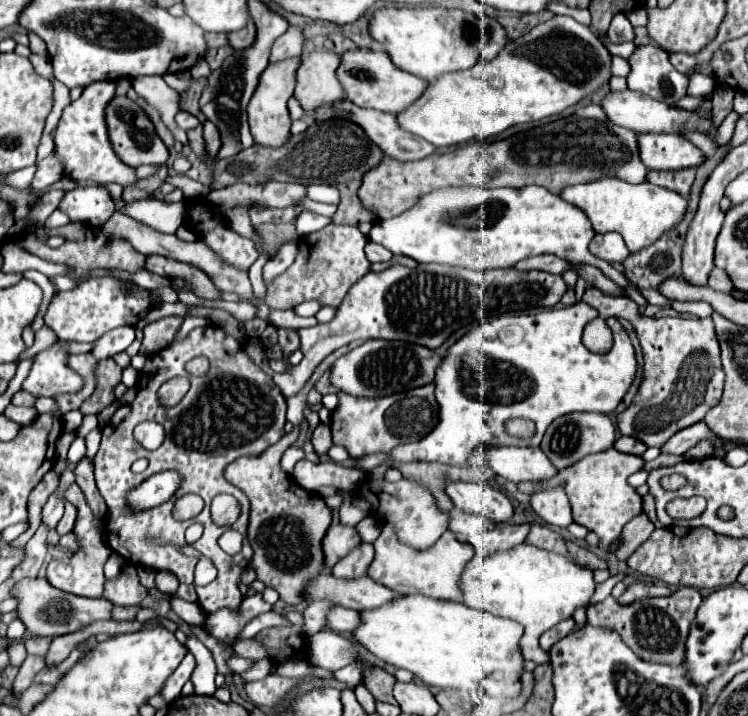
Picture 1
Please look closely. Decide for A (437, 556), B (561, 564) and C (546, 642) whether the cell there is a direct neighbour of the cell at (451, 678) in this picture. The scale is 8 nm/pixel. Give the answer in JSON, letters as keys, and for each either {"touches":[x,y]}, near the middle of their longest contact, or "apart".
{"A":{"touches":[432,597]},"B":{"touches":[505,618]},"C":"apart"}

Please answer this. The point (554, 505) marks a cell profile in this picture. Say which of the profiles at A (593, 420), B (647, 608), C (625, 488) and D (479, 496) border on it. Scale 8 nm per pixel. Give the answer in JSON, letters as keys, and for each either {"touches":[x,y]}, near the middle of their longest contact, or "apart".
{"A":"apart","B":"apart","C":{"touches":[565,494]},"D":"apart"}

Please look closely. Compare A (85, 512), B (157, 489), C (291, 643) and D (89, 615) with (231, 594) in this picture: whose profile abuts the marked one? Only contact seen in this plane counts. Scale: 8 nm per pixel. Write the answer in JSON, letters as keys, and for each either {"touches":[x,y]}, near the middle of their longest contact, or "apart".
{"A":{"touches":[105,537]},"B":{"touches":[162,502]},"C":"apart","D":"apart"}

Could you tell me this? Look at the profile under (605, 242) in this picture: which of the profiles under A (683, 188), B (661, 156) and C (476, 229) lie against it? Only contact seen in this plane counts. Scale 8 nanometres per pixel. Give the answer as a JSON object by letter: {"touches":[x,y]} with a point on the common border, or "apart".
{"A":"apart","B":"apart","C":{"touches":[594,254]}}

